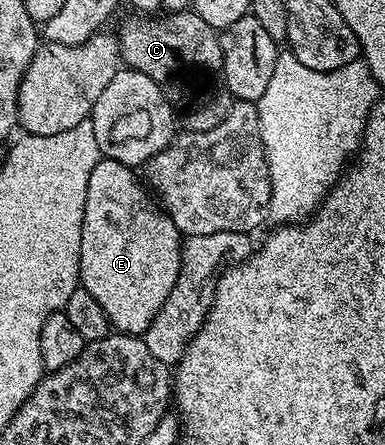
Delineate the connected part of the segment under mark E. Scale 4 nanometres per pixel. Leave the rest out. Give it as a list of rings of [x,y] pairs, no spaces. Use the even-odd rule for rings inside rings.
[[[101,158],[89,174],[79,283],[97,298],[116,333],[142,337],[177,282],[183,240],[173,218],[131,172],[128,165]]]

